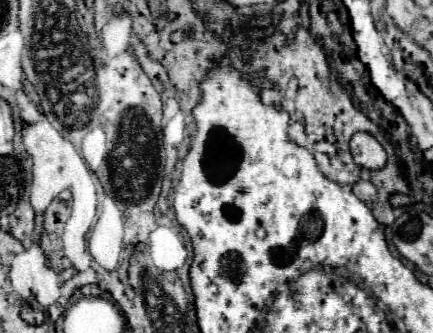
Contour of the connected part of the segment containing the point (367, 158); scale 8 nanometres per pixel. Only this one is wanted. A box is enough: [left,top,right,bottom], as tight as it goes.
[350,133,386,171]

